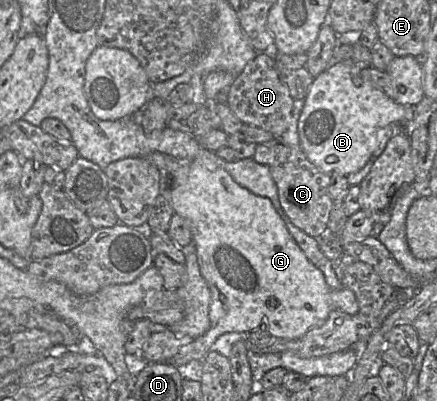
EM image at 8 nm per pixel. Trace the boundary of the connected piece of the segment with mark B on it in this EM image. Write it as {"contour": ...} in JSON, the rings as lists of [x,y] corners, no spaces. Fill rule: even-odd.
{"contour":[[[343,61],[314,78],[298,121],[300,148],[320,171],[345,177],[362,169],[378,147],[379,132],[389,124],[413,119],[413,108],[396,103],[362,74],[353,61]]]}

